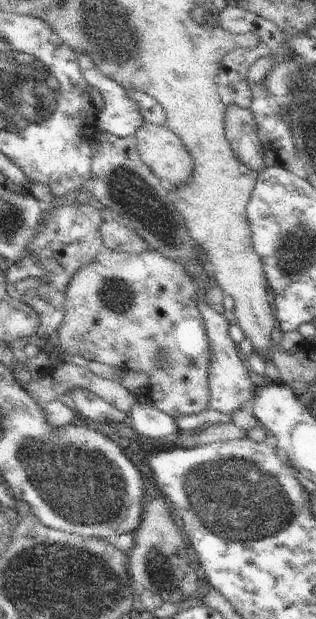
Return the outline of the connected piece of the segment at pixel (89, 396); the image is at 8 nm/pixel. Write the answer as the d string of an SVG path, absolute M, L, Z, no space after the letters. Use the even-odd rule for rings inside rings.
M75 388L70 396L69 401L71 404L76 404L76 409L80 412L83 417L90 417L96 422L129 422L130 414L120 410L115 404L107 401L105 398L98 396L95 392L85 388Z

